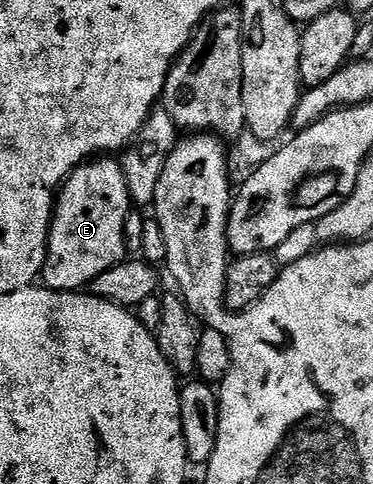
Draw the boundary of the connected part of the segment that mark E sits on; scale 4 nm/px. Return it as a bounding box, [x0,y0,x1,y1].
[41,159,130,293]

